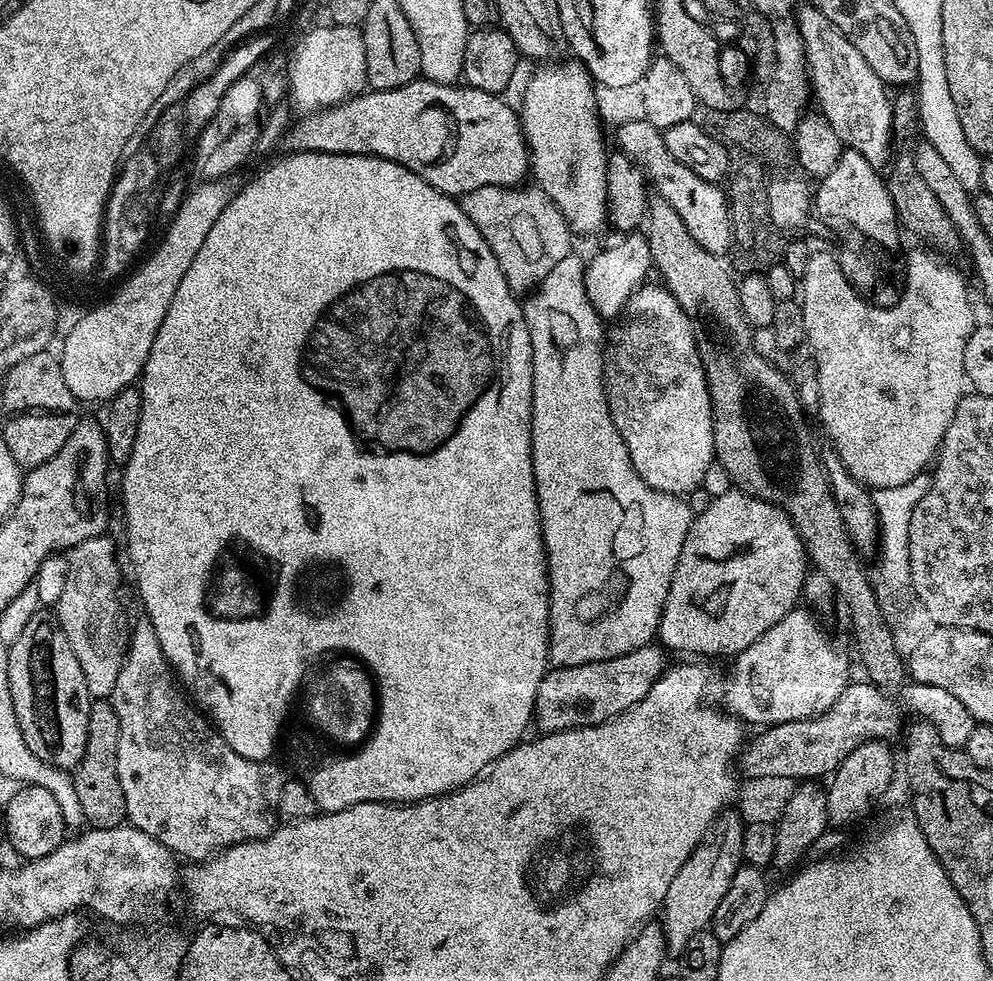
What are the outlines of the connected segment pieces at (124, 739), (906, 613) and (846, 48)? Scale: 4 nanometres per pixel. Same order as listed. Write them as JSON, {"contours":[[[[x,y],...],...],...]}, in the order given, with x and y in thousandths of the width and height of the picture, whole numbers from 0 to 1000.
{"contours":[[[[144,626],[138,628],[138,632],[134,636],[132,633],[129,664],[125,667],[125,678],[123,683],[119,685],[119,695],[115,698],[111,710],[115,720],[115,728],[119,728],[119,744],[121,745],[119,748],[119,797],[123,797],[123,809],[127,813],[128,839],[139,846],[143,846],[143,850],[151,850],[151,854],[159,854],[159,858],[163,858],[163,862],[167,862],[172,869],[176,869],[178,874],[185,876],[186,873],[187,876],[193,877],[189,879],[204,878],[217,870],[224,869],[237,860],[244,860],[248,856],[267,856],[279,843],[280,837],[278,837],[279,829],[276,824],[276,829],[274,829],[274,824],[270,821],[270,811],[266,808],[266,795],[262,792],[263,780],[244,773],[244,769],[236,766],[223,752],[217,741],[194,721],[190,710],[183,704],[167,667],[163,667],[163,659],[159,654],[159,646],[155,646],[155,638],[149,633],[148,628]]],[[[934,484],[921,485],[916,491],[908,495],[885,497],[879,501],[878,514],[881,516],[882,527],[886,536],[886,556],[884,577],[877,584],[877,593],[884,610],[885,621],[896,639],[900,659],[903,660],[906,669],[915,670],[924,661],[925,655],[939,644],[940,635],[937,626],[928,618],[922,608],[916,589],[915,548],[916,529],[920,517],[928,510],[928,505],[935,498],[937,492]]],[[[809,5],[803,9],[802,17],[814,65],[815,85],[827,117],[853,152],[866,155],[872,165],[884,173],[889,172],[895,166],[900,144],[898,102],[893,96],[893,87],[873,66],[872,59],[860,45],[823,8]]]]}

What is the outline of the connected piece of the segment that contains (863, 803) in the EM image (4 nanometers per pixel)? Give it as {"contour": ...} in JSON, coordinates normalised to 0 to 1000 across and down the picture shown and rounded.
{"contour":[[[874,754],[852,769],[849,777],[837,788],[835,799],[832,799],[832,830],[839,845],[854,846],[893,809],[898,799],[898,767],[894,762],[897,761],[889,754]]]}

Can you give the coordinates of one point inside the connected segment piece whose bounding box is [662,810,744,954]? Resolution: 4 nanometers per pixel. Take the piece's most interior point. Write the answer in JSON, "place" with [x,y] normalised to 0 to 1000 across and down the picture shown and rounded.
{"place":[694,925]}

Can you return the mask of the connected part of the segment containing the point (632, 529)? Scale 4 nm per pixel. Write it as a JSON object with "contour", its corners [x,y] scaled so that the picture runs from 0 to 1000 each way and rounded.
{"contour":[[[580,259],[566,263],[566,267],[562,267],[562,271],[558,271],[558,275],[550,279],[550,283],[546,283],[546,287],[526,310],[536,354],[536,474],[544,517],[544,539],[548,545],[548,565],[552,569],[552,672],[561,681],[622,671],[626,667],[634,667],[634,663],[642,663],[649,656],[658,655],[665,643],[665,627],[669,621],[671,606],[677,596],[681,574],[687,565],[687,552],[691,552],[691,544],[699,529],[699,518],[692,514],[692,509],[659,499],[647,488],[642,479],[638,479],[638,471],[630,459],[630,451],[626,451],[626,442],[622,442],[616,432],[612,406],[608,402],[606,348],[610,343],[610,334],[609,331],[604,331],[607,330],[606,324],[601,321],[594,304],[590,304],[589,272],[589,266],[584,266]]]}

